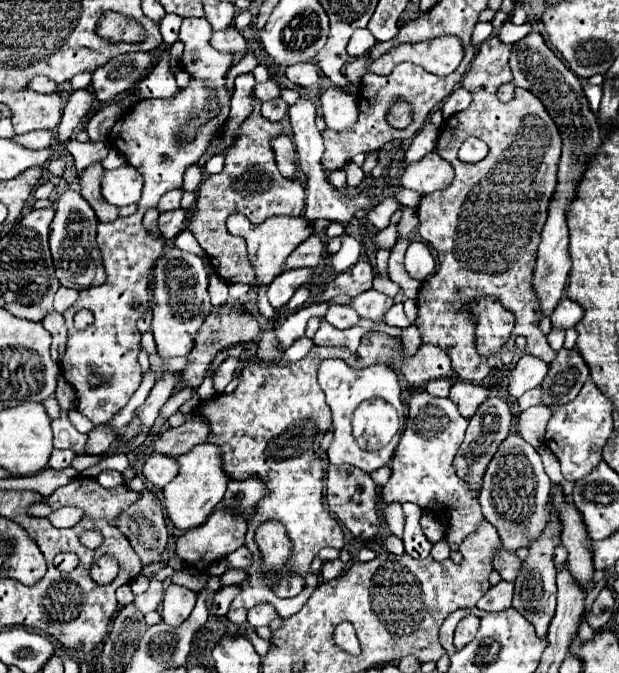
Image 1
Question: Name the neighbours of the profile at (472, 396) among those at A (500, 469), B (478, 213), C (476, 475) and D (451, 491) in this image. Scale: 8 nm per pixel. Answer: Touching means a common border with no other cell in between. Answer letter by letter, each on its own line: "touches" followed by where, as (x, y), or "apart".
A: apart
B: touches (468, 380)
C: touches (478, 405)
D: touches (457, 408)

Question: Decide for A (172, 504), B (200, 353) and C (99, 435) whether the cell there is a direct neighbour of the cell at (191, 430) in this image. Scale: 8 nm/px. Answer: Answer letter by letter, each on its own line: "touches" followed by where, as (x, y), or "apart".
A: touches (191, 448)
B: apart
C: apart

